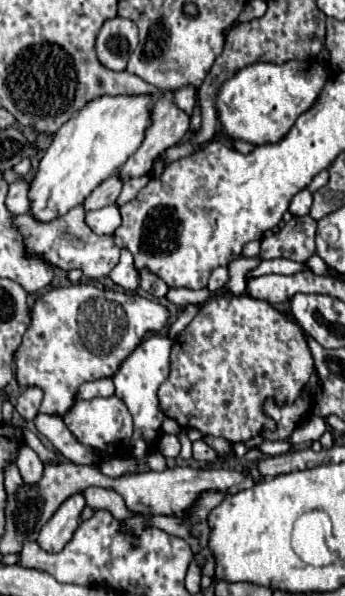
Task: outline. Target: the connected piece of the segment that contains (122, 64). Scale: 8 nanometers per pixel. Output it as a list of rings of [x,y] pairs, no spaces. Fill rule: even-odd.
[[[128,18],[106,20],[96,38],[98,60],[110,70],[126,70],[130,54],[138,46],[138,28]]]

